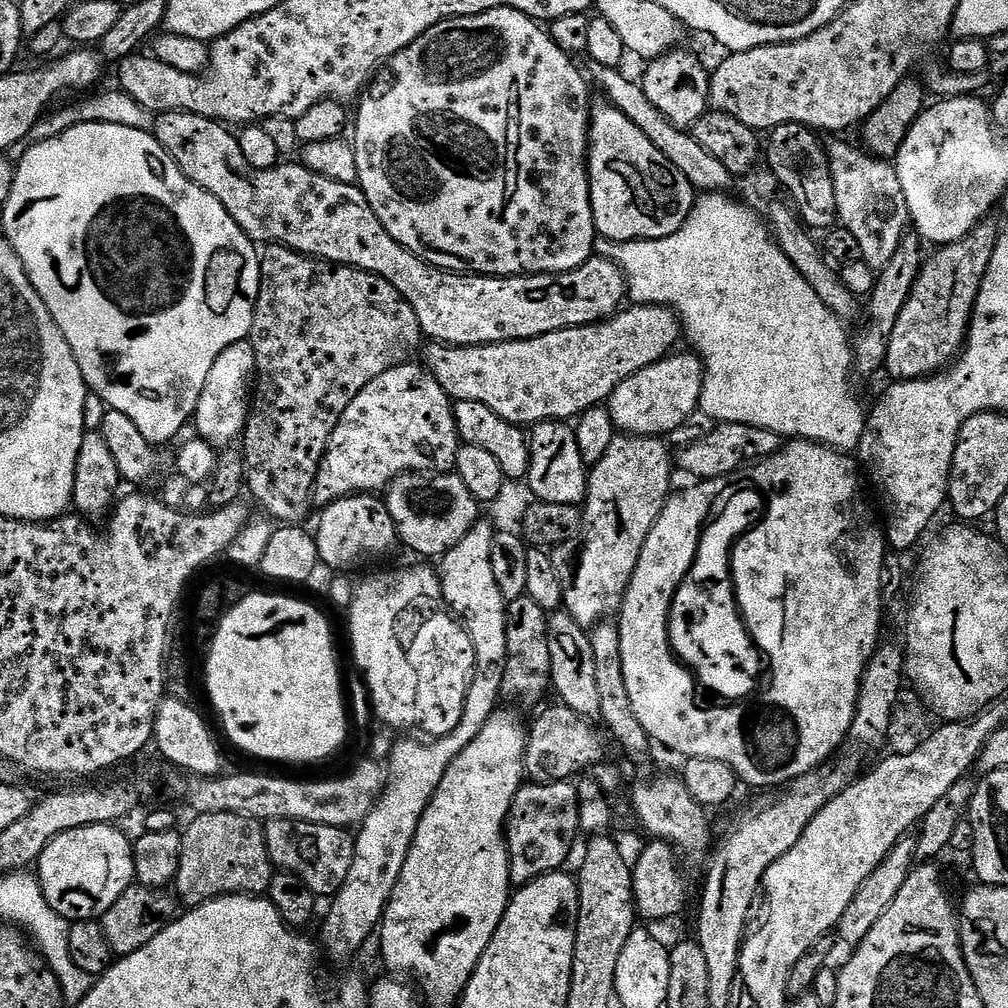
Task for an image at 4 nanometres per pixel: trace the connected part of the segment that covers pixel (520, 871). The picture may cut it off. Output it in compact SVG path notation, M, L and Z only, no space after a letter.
M528 782L518 790L512 809L508 812L506 825L508 870L513 885L523 886L538 876L565 867L564 863L572 852L572 843L580 832L579 805L578 788L572 782Z

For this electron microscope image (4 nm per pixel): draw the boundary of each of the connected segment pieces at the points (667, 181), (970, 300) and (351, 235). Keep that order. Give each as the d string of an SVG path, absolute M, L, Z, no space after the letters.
M605 106L591 113L587 157L592 213L603 239L661 240L688 221L698 199L697 189L617 108Z
M992 218L985 219L961 240L937 247L940 249L932 252L921 266L921 273L888 339L884 363L893 381L918 380L939 373L957 359L966 342L972 308L996 249L997 235L998 224Z
M161 112L155 120L154 135L158 143L171 154L185 176L222 202L230 218L238 222L249 240L264 246L282 244L305 256L327 260L337 266L361 268L364 272L373 272L376 276L386 278L386 282L393 284L398 294L410 302L420 323L421 333L429 341L473 348L479 344L504 344L507 340L533 340L535 336L545 336L563 328L585 328L588 324L611 320L625 303L624 274L613 260L607 258L593 258L581 268L569 272L522 276L477 276L434 268L425 260L419 260L409 248L390 238L356 184L343 184L320 176L300 162L281 163L275 168L259 170L250 168L240 152L239 139L233 133L231 136L228 133L231 131L223 123L199 114Z

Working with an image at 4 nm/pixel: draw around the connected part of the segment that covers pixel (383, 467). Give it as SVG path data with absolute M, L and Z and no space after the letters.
M416 362L400 364L397 368L386 370L378 378L374 378L374 382L370 382L361 392L356 395L354 402L350 402L350 406L340 416L340 424L334 430L332 439L328 441L328 449L324 452L324 461L320 464L320 469L316 475L316 487L314 489L314 500L317 505L327 506L337 498L343 498L353 494L372 494L383 486L387 480L395 478L399 472L428 472L427 474L444 474L449 470L455 469L456 451L460 449L462 443L456 434L456 419L452 413L454 404L448 395L442 390L442 386L438 386L438 382L432 377L427 367L416 365Z

